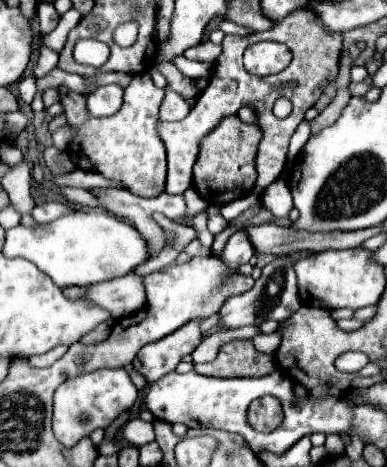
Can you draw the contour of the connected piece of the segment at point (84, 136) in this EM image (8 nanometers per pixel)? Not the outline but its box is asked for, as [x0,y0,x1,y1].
[58,74,166,198]

